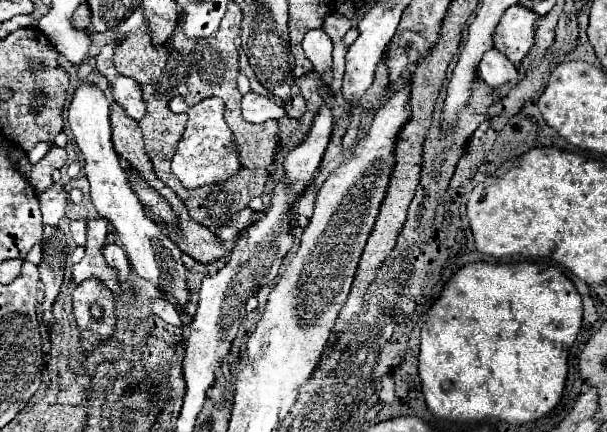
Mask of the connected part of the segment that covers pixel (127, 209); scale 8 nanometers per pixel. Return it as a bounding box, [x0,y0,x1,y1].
[67,82,189,308]

